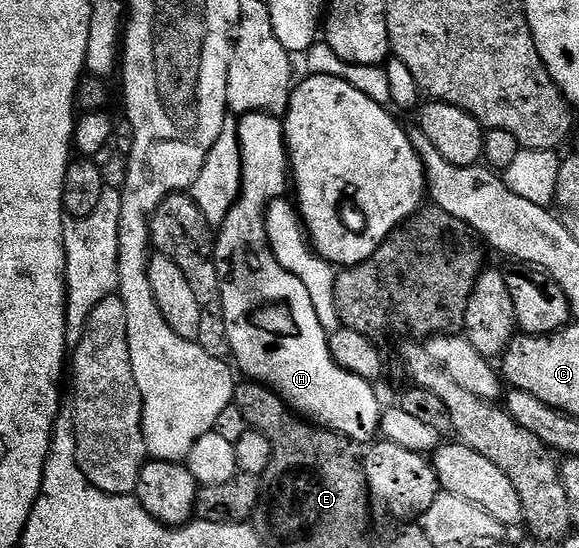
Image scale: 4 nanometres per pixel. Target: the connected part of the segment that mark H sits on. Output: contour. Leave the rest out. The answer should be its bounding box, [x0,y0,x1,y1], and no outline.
[214,111,381,444]

